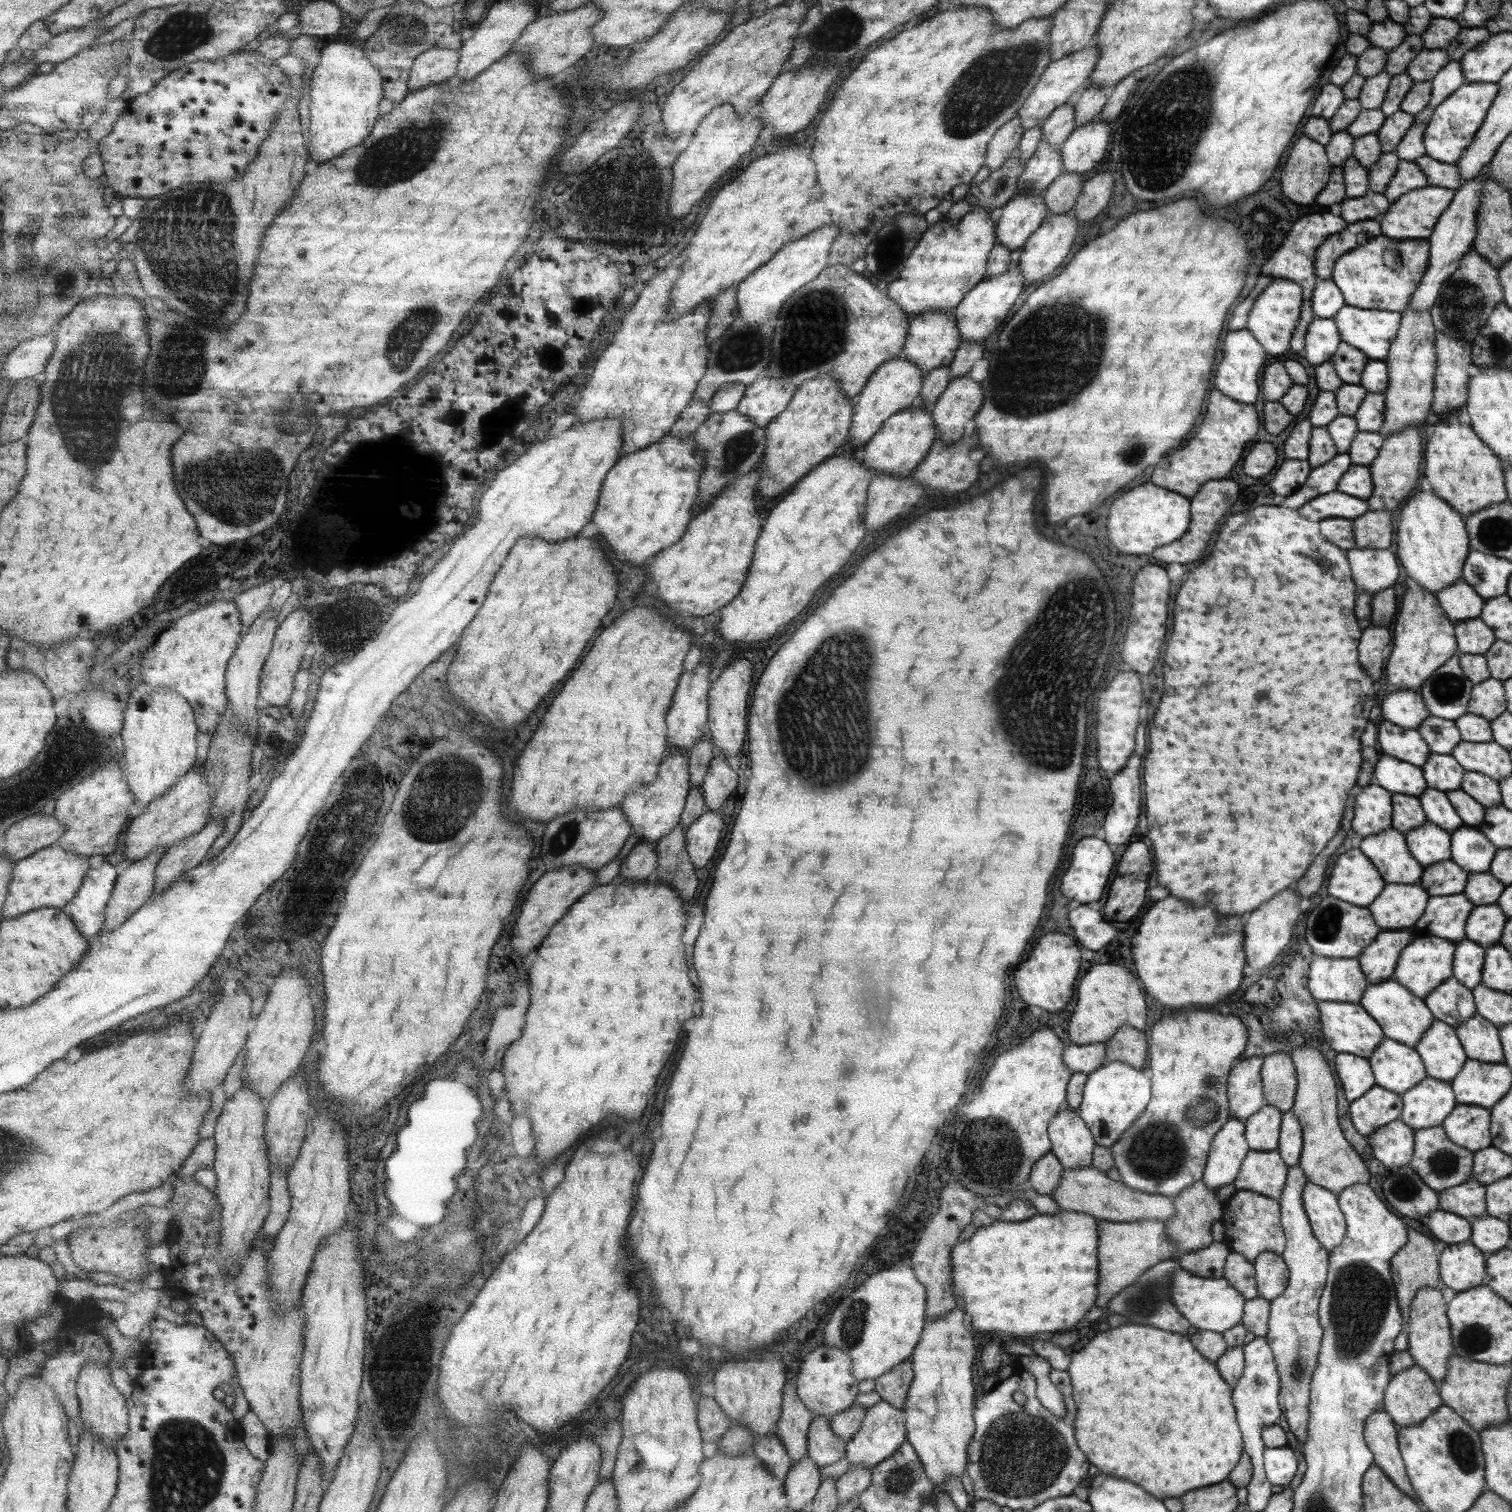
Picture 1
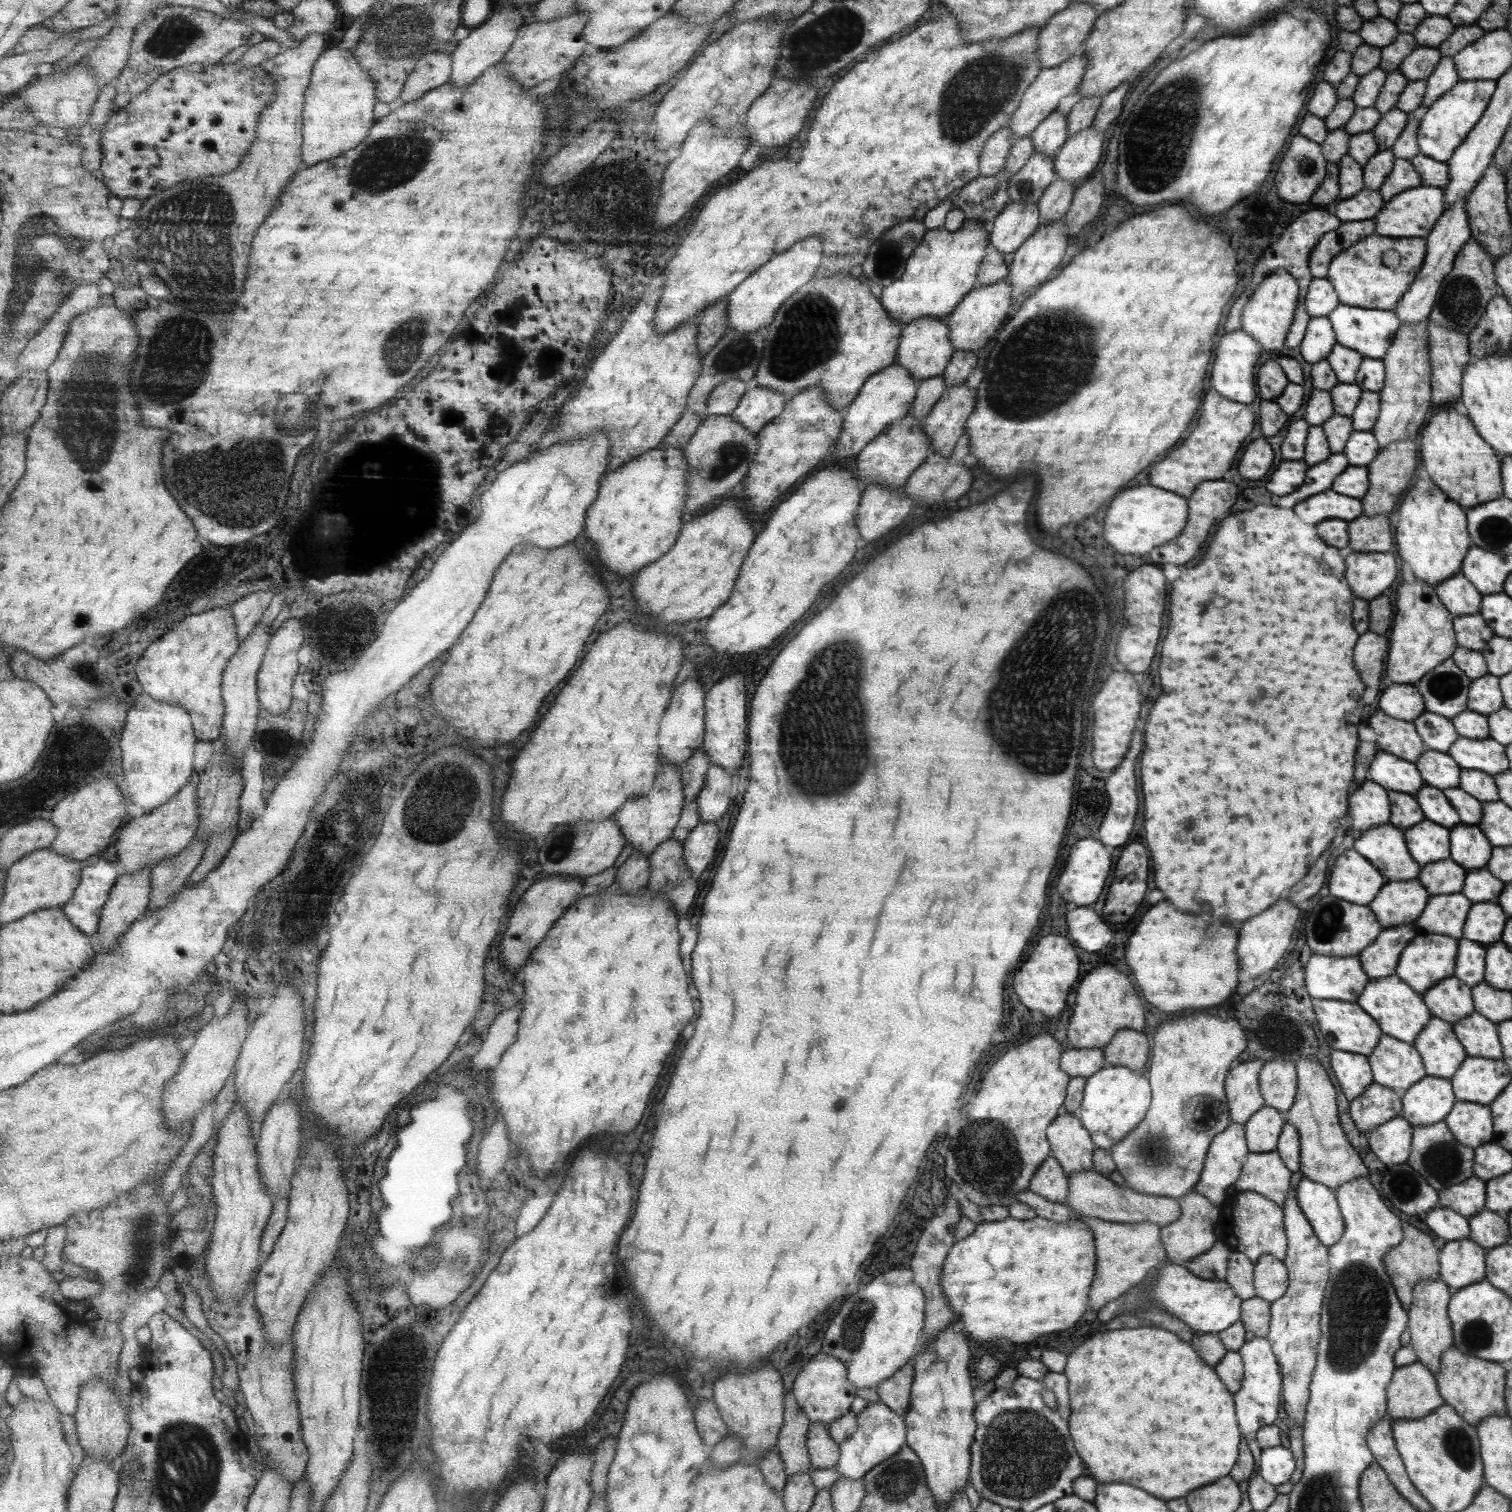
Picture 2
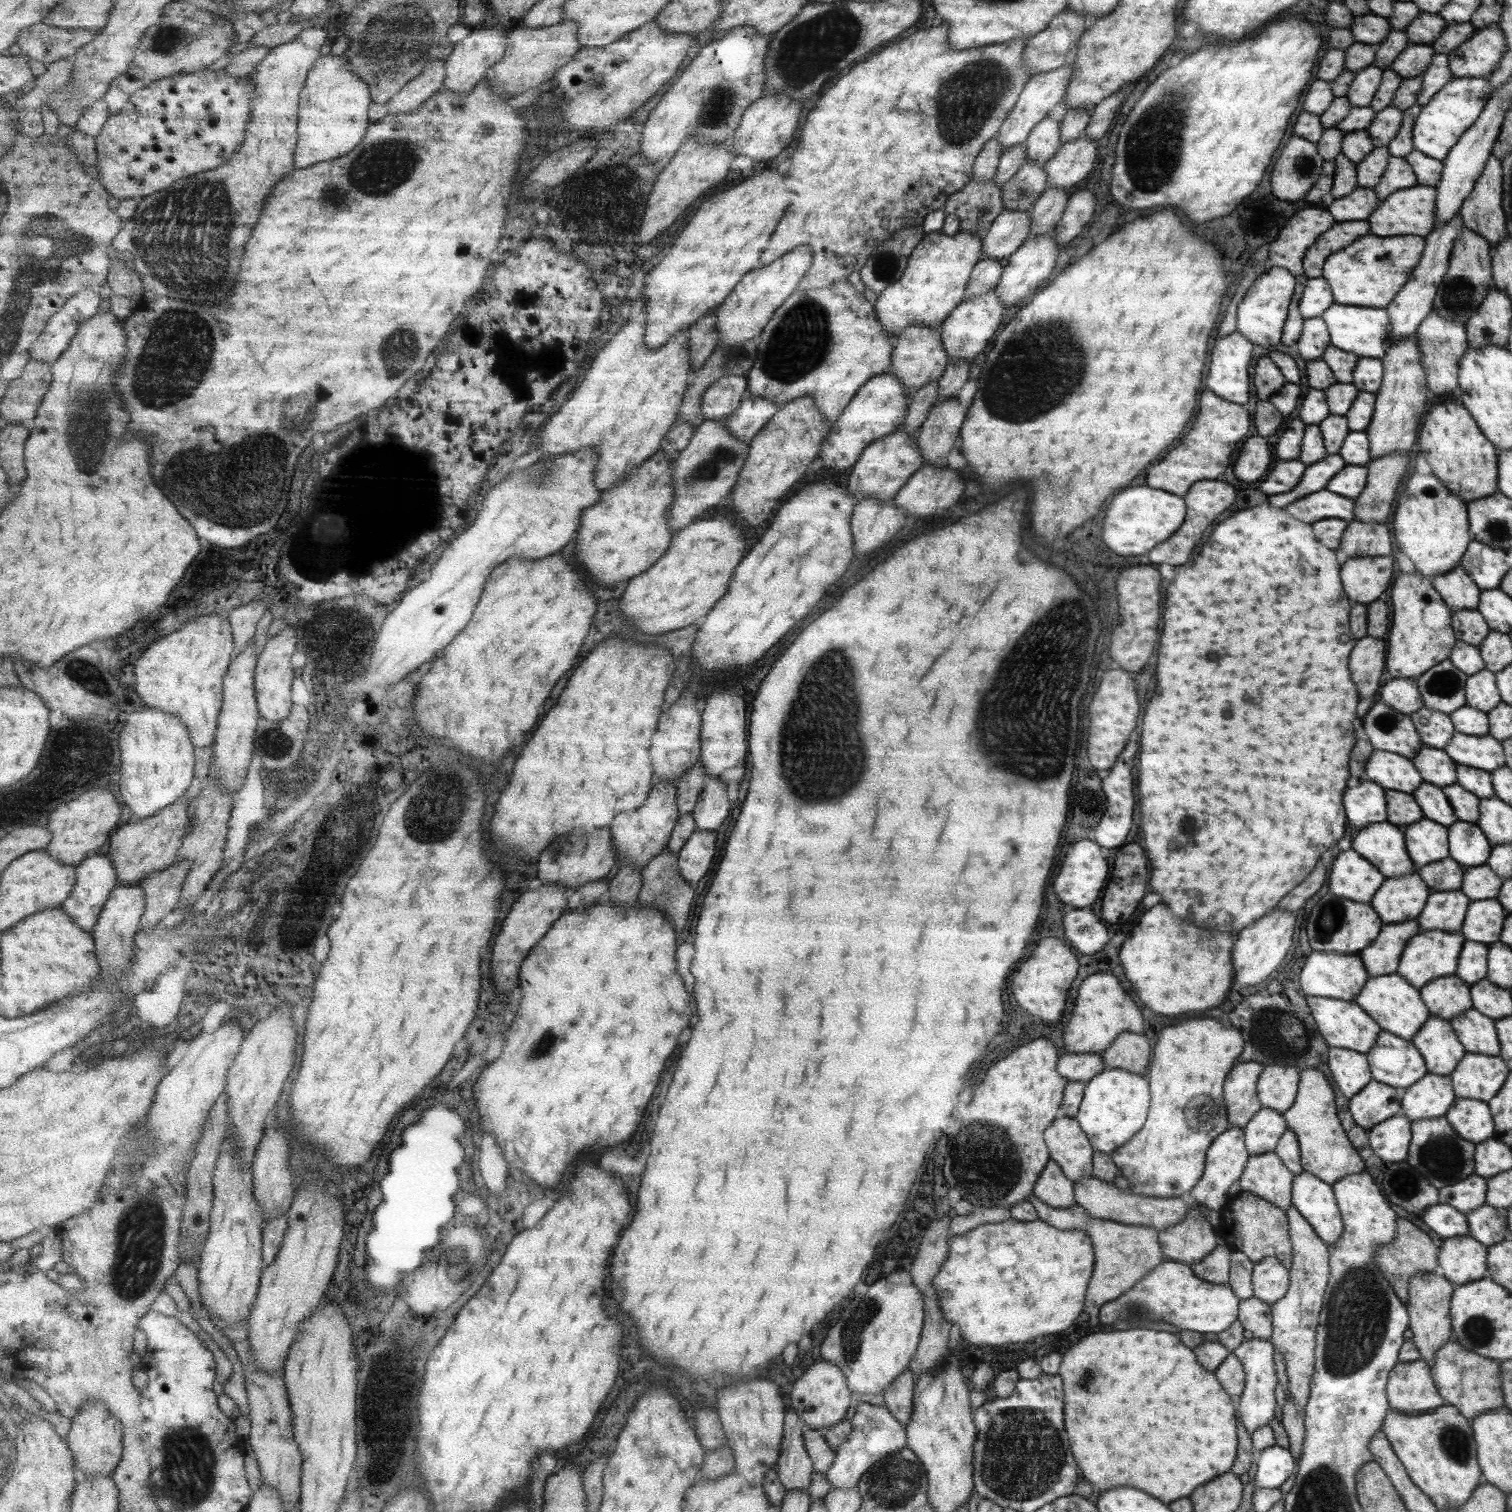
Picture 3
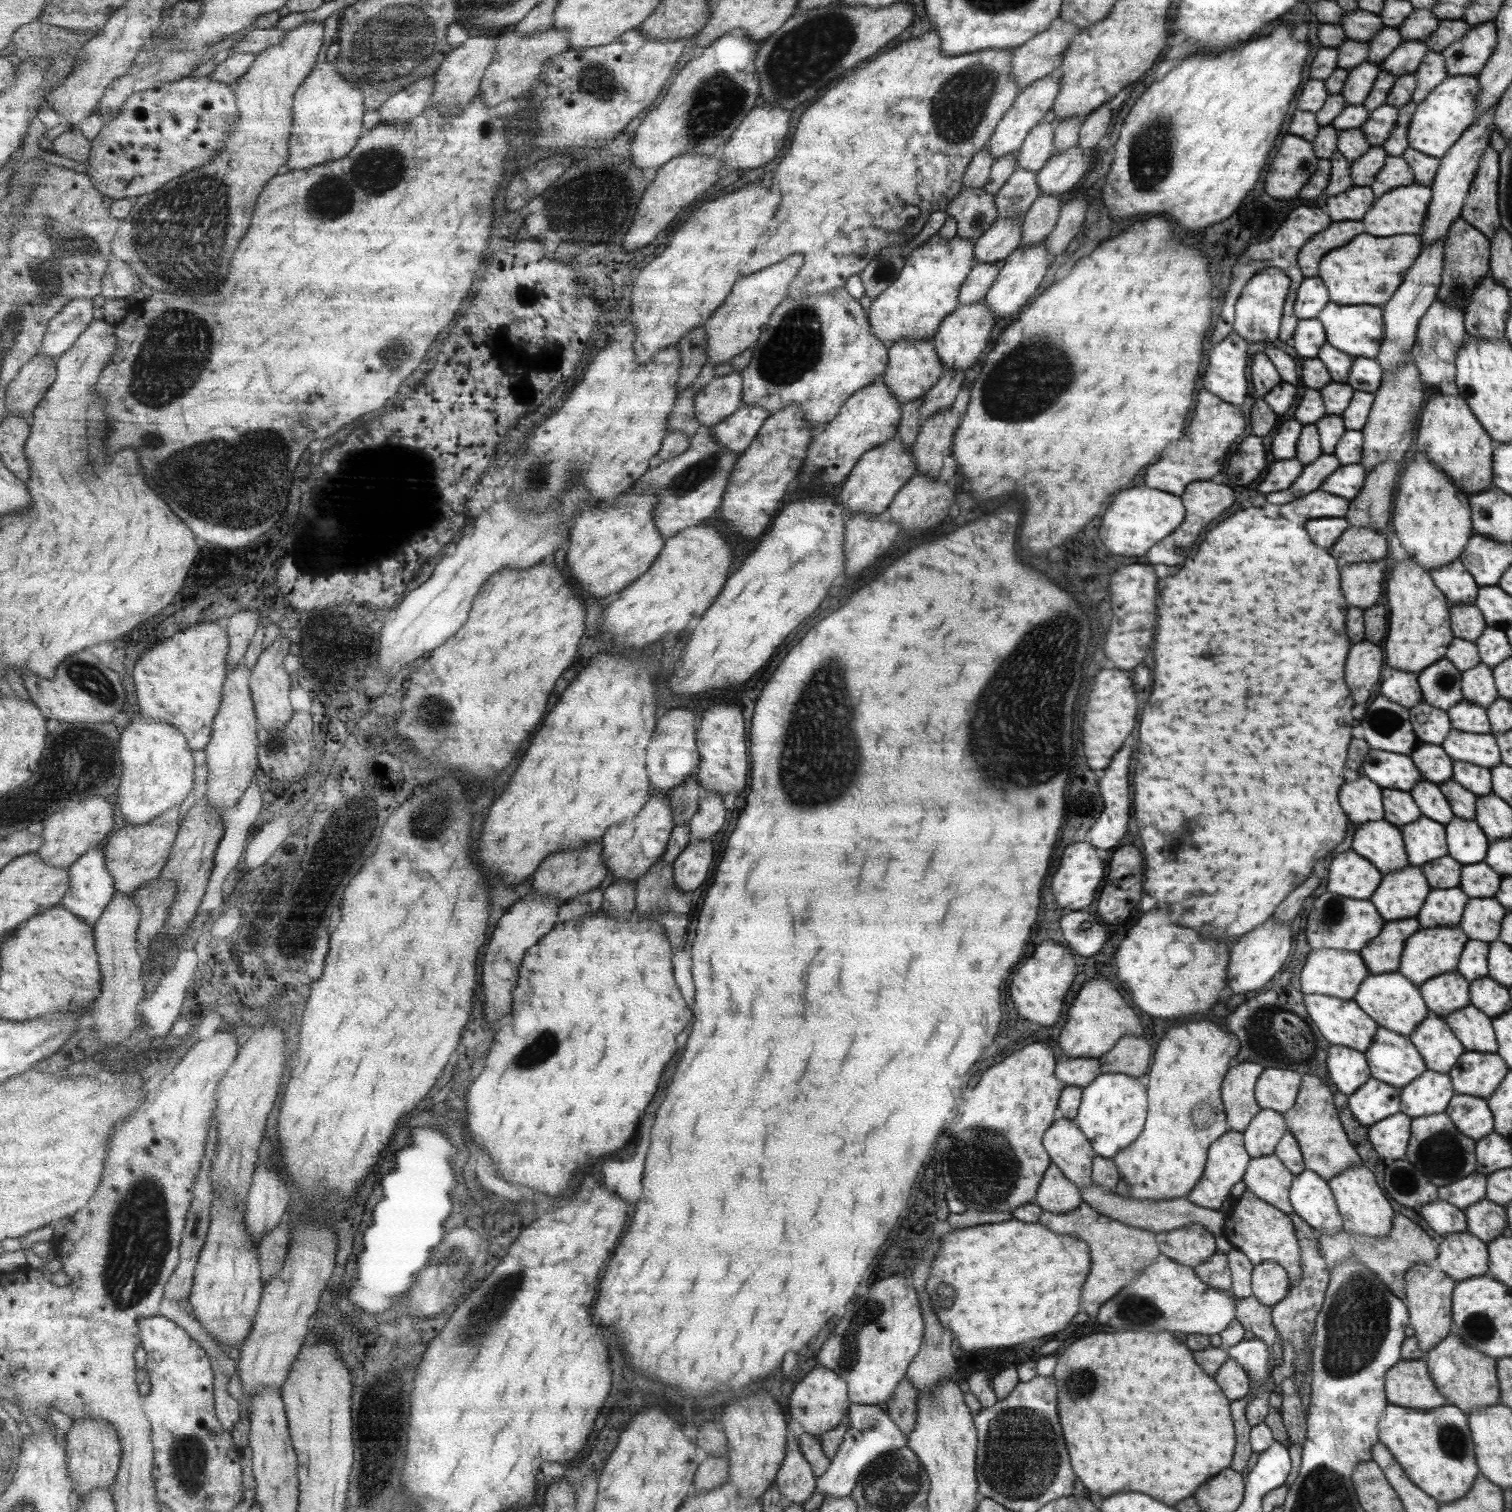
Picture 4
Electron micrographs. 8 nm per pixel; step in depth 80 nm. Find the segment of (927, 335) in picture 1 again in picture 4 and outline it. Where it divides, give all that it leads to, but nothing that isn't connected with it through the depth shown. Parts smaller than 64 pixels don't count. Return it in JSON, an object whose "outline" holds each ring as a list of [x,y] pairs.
{"outline":[[[901,339],[897,342],[893,341],[887,347],[888,368],[885,369],[881,380],[889,387],[889,390],[901,404],[923,396],[946,371],[931,340]]]}

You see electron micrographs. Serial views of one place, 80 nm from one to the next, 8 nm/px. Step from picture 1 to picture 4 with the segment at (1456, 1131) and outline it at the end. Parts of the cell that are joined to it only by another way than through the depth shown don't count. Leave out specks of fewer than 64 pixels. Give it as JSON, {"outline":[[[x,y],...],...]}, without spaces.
{"outline":[[[1455,1094],[1444,1114],[1455,1124],[1457,1131],[1474,1142],[1488,1137],[1495,1129],[1495,1120],[1486,1100],[1469,1095]]]}

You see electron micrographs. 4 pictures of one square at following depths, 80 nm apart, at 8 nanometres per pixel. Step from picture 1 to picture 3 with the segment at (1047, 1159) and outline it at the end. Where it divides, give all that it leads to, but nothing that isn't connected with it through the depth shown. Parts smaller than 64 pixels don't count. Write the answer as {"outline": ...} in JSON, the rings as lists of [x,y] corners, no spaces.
{"outline":[[[1049,1157],[1047,1165],[1033,1185],[1032,1194],[1049,1206],[1065,1208],[1075,1202],[1075,1183]]]}

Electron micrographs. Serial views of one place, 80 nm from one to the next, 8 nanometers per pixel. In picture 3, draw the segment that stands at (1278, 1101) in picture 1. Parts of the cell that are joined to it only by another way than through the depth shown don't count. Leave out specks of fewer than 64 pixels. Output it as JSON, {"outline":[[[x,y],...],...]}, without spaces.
{"outline":[[[1266,1065],[1256,1084],[1262,1108],[1284,1114],[1292,1108],[1299,1088],[1299,1070],[1291,1066]]]}

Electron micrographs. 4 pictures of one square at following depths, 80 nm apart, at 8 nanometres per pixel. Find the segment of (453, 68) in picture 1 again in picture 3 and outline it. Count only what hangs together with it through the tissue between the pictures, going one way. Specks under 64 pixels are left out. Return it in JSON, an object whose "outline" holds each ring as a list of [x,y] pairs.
{"outline":[[[437,59],[427,64],[418,77],[409,81],[399,94],[388,102],[391,106],[388,114],[396,115],[419,108],[426,100],[443,90],[447,77],[446,61]]]}

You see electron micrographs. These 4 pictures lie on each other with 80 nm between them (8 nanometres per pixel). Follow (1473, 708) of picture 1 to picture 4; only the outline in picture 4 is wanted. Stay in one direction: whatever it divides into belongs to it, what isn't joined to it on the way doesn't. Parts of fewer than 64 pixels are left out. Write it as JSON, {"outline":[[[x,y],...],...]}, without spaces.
{"outline":[[[1481,663],[1475,669],[1462,672],[1461,676],[1460,688],[1464,700],[1486,709],[1499,698],[1491,668]]]}

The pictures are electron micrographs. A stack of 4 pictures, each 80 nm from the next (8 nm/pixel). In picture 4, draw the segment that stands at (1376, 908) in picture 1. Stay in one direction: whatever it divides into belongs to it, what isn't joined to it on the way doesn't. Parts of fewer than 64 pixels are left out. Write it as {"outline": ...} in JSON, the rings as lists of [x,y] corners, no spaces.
{"outline":[[[1406,866],[1384,874],[1377,890],[1379,898],[1369,898],[1385,922],[1417,916],[1425,896],[1429,894],[1428,881],[1420,867]]]}

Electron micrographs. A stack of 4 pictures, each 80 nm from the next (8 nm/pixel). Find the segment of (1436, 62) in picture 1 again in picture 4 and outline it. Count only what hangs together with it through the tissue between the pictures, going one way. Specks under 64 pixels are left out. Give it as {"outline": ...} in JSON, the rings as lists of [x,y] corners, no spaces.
{"outline":[[[1402,41],[1397,48],[1390,51],[1389,56],[1384,58],[1383,64],[1379,64],[1379,67],[1394,77],[1413,75],[1428,51],[1428,47],[1421,41]]]}

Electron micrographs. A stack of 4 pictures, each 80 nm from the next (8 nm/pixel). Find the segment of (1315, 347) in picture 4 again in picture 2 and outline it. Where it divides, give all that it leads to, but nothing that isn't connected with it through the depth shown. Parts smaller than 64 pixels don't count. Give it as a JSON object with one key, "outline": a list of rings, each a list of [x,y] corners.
{"outline":[[[1311,316],[1298,348],[1305,362],[1311,365],[1326,360],[1335,343],[1335,333],[1329,319],[1324,316]]]}

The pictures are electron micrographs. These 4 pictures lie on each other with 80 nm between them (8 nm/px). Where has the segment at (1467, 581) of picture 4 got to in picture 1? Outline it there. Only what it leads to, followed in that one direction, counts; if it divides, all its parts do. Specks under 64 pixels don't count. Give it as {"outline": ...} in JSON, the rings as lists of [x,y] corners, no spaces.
{"outline":[[[1461,577],[1434,595],[1452,624],[1480,617],[1485,601]]]}

